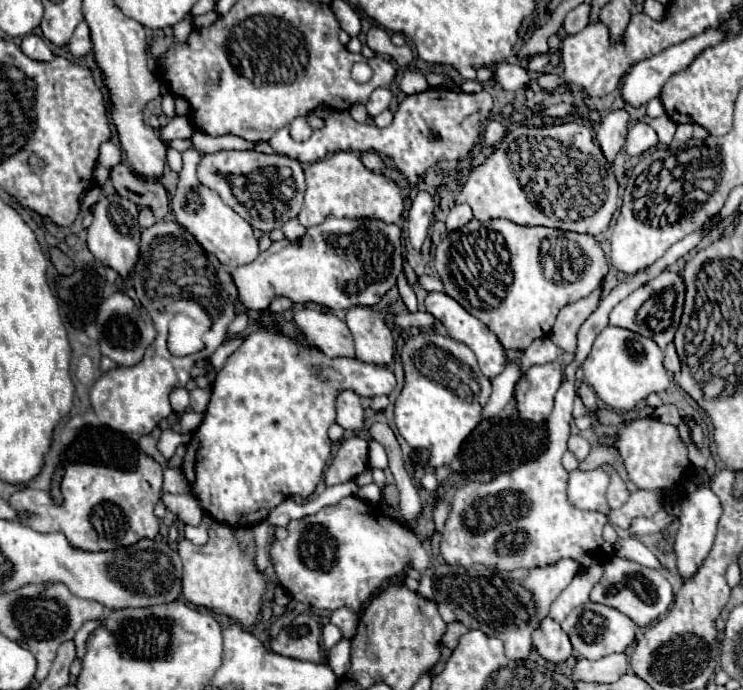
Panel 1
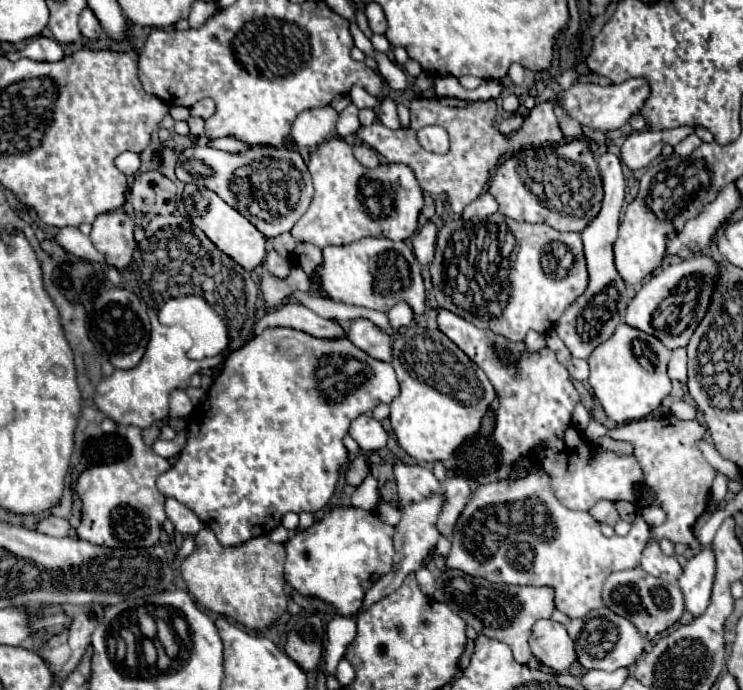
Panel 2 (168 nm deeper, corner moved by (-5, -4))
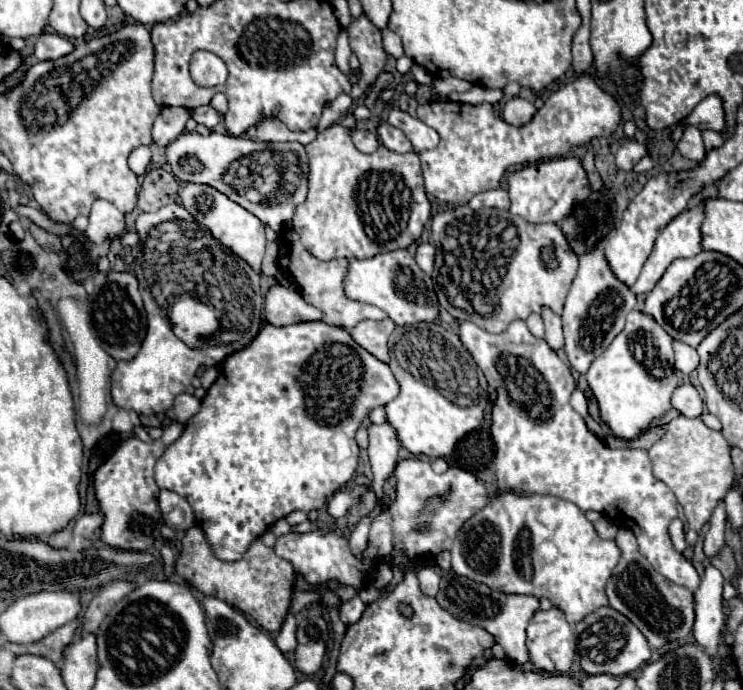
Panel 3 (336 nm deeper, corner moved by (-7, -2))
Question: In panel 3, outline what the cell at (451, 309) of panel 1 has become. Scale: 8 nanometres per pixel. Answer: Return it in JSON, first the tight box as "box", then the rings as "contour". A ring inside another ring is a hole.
{"box":[458,321,700,589],"contour":[[[460,321],[458,335],[462,345],[474,357],[476,365],[484,371],[488,385],[496,387],[498,391],[490,427],[496,443],[494,465],[498,489],[514,493],[548,493],[578,505],[582,511],[594,509],[608,515],[616,525],[626,527],[636,535],[640,553],[660,575],[674,581],[676,585],[696,589],[700,577],[694,565],[682,553],[674,551],[668,537],[668,523],[678,515],[674,493],[652,475],[652,465],[646,451],[610,449],[586,427],[584,419],[570,407],[570,395],[576,389],[576,381],[570,373],[570,367],[548,347],[548,343],[544,339],[534,337],[524,321],[514,321],[500,335],[492,335],[470,321]]]}

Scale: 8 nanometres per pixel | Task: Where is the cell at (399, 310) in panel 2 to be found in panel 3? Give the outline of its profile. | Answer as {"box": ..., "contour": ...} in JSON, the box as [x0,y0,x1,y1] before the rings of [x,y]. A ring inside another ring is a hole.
{"box":[278,229,388,331],"contour":[[[288,229],[280,241],[280,253],[278,253],[278,263],[280,267],[296,279],[296,285],[300,289],[300,295],[314,307],[318,307],[324,313],[324,321],[328,325],[336,325],[336,327],[344,327],[346,331],[350,331],[356,323],[364,321],[364,319],[386,319],[388,315],[374,307],[374,305],[366,305],[366,303],[358,303],[352,301],[344,295],[342,289],[342,281],[344,281],[344,273],[348,267],[346,259],[330,259],[330,261],[320,261],[316,259],[312,253],[306,251],[306,247],[302,245],[298,233],[294,229]]]}

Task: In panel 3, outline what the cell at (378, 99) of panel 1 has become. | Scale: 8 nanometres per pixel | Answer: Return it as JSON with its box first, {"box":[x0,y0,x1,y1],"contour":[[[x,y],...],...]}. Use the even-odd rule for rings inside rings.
{"box":[386,107,440,153],"contour":[[[398,107],[388,113],[386,121],[390,125],[398,127],[410,139],[410,143],[412,143],[412,147],[414,147],[416,153],[424,151],[424,149],[434,149],[440,143],[440,135],[432,127],[428,127],[420,119],[412,117],[412,115],[404,113],[404,111],[400,111]]]}

